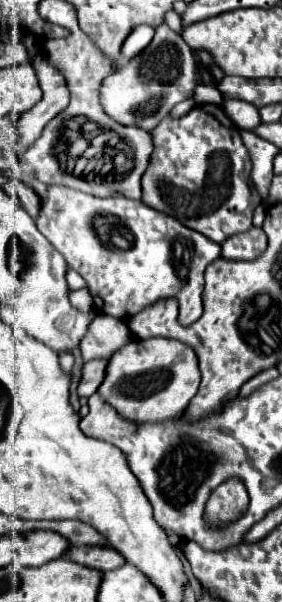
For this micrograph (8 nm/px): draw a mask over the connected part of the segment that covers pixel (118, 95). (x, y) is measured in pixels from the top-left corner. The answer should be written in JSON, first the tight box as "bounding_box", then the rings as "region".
{"bounding_box":[101,24,197,132],"region":[[[167,24],[155,28],[151,44],[133,60],[119,66],[101,86],[101,106],[117,122],[151,132],[177,102],[193,98],[197,86],[197,64],[193,50]]]}

